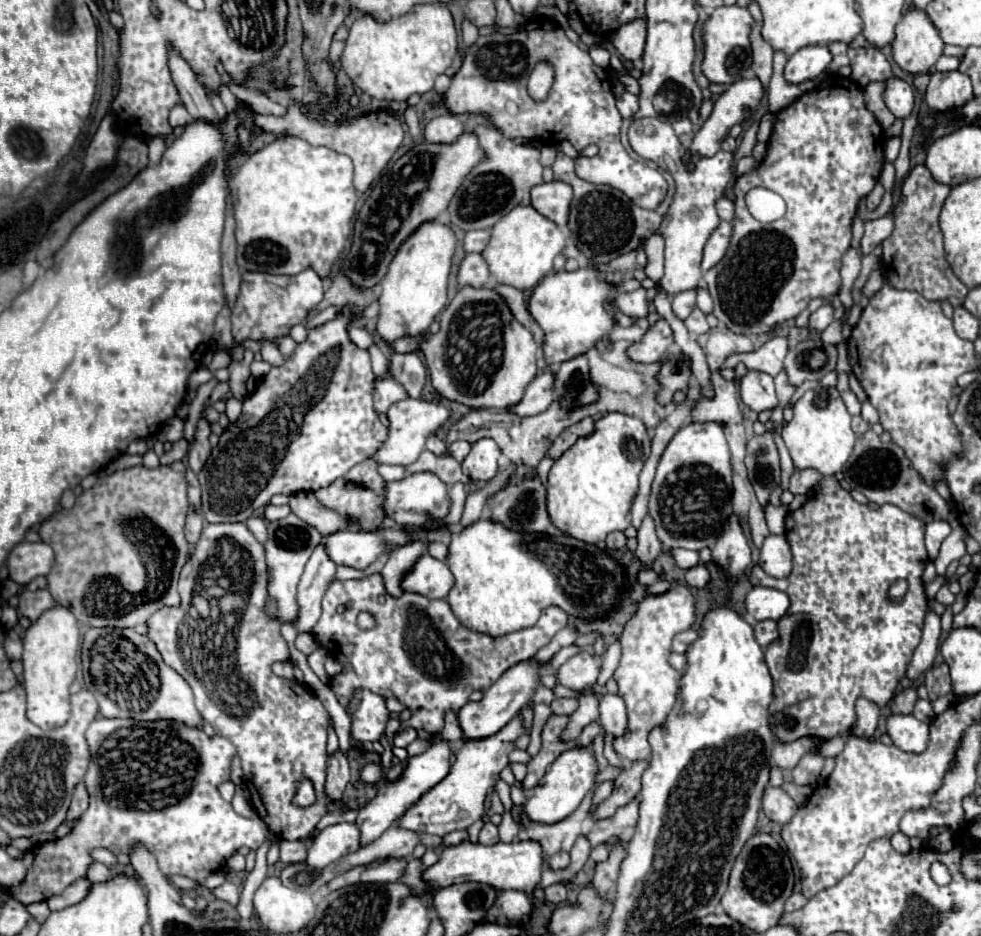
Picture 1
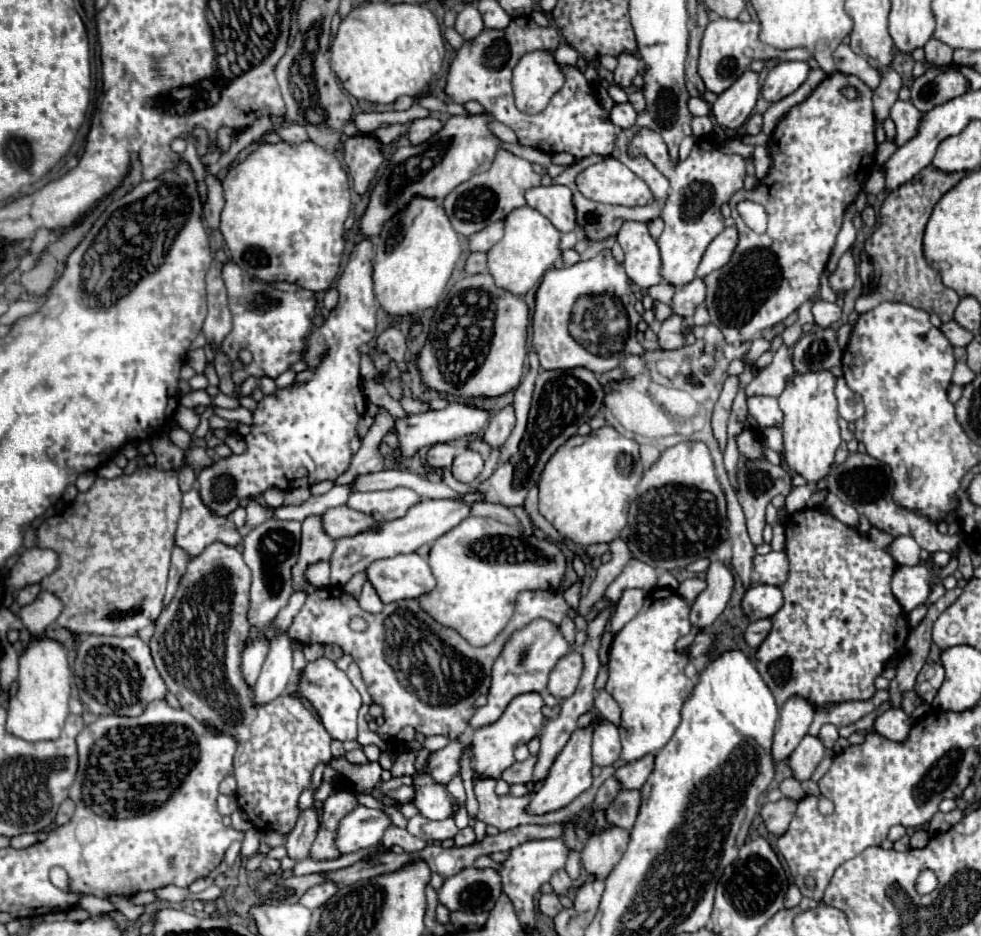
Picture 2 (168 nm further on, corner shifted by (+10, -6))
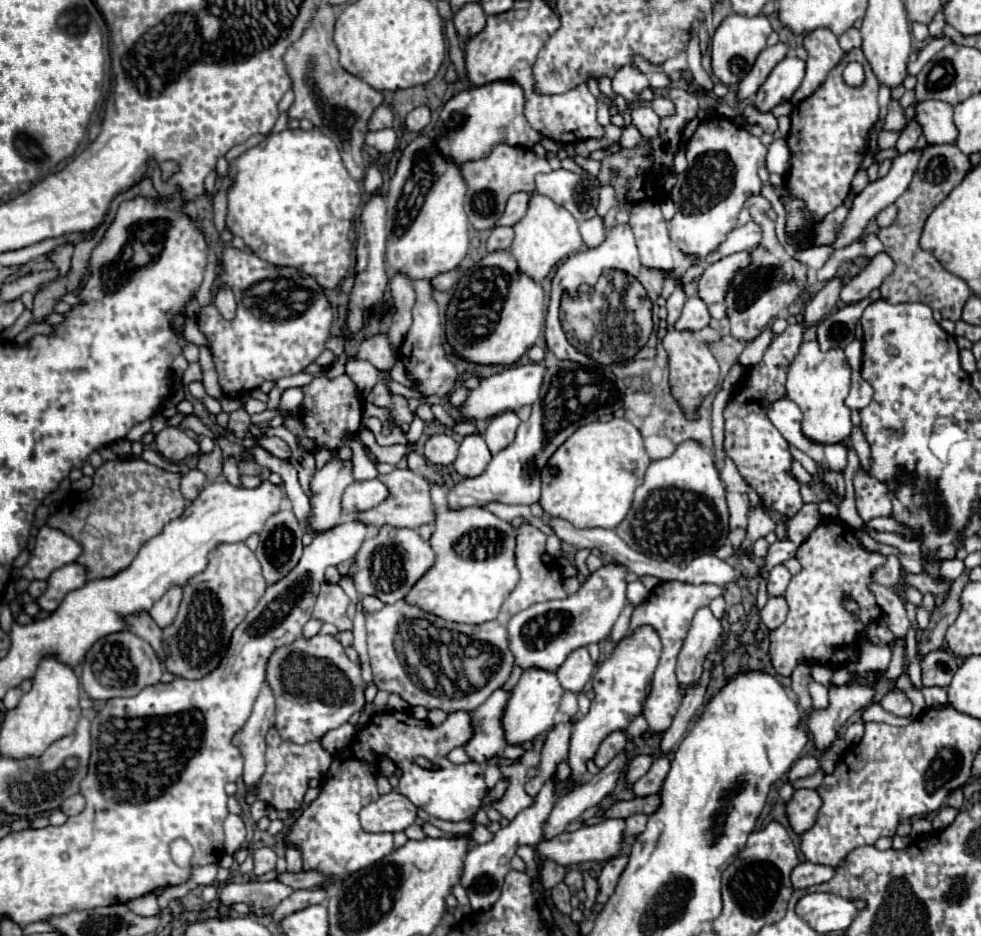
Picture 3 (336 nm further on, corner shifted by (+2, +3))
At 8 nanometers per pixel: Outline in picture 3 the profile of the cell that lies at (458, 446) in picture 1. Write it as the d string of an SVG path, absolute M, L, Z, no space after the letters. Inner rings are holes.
M435 434L425 442L425 458L435 466L449 466L457 458L457 442L449 434Z

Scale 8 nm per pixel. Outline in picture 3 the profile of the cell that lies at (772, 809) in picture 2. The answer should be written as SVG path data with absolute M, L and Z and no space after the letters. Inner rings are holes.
M795 790L791 802L787 804L787 818L797 834L813 828L817 820L817 810L821 808L821 796L817 790Z

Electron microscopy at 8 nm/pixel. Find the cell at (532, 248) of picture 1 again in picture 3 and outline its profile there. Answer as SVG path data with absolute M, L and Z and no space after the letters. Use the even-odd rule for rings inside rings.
M541 194L531 196L525 218L517 222L513 228L515 228L515 240L513 240L511 252L519 264L519 270L531 276L535 282L541 282L551 272L551 268L557 262L561 262L565 256L569 258L571 254L583 248L577 220L563 206L557 206L553 200Z

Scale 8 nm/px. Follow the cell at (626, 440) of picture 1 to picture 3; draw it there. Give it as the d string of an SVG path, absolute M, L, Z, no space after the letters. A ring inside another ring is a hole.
M625 418L585 424L569 436L543 466L539 504L551 518L565 518L577 528L613 530L627 516L633 492L641 486L651 460L667 458L675 448L677 444L669 436L649 436L644 440Z

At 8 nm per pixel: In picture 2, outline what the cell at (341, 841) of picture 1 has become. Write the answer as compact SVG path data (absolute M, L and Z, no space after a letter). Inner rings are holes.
M355 807L337 825L335 845L341 855L373 847L381 841L383 831L391 825L389 817L379 809Z

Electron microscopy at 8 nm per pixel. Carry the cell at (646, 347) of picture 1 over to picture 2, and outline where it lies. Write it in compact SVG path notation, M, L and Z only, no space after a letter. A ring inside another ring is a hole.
M671 315L669 319L665 319L661 323L661 329L657 333L657 341L661 351L671 351L671 349L679 349L685 345L685 337L681 335L681 325L683 325L683 317Z

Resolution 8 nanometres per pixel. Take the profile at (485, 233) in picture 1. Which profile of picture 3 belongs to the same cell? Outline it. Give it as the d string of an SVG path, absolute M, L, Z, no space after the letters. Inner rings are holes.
M525 192L511 194L511 198L507 202L507 208L505 208L505 214L499 220L499 226L513 226L513 224L517 224L527 212L529 198L531 198L531 192L529 194L525 194Z

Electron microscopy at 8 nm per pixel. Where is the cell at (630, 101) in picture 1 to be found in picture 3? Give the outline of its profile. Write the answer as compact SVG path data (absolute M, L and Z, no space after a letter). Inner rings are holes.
M635 108L633 110L633 126L641 132L645 140L653 140L659 136L659 122L661 118L655 114L653 108Z

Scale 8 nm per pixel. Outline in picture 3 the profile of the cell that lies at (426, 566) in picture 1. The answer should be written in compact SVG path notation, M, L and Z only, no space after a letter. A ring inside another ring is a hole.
M381 526L377 536L371 536L361 544L349 576L353 578L353 584L361 596L375 596L385 604L393 604L407 596L411 586L433 566L433 562L435 552L431 550L429 542L417 534L417 530Z

